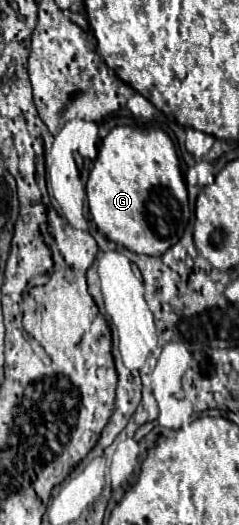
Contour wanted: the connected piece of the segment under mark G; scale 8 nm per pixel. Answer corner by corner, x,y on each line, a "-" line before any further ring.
122,125
114,127
106,139
102,139
98,157
90,171
86,183
88,195
88,211
98,225
98,229
116,245
126,247
134,253
144,255
162,255
166,253
184,233
190,221
190,207
188,207
188,193
184,185
184,177
178,163
178,153
174,149
172,139
162,129
146,129
138,131
134,127

